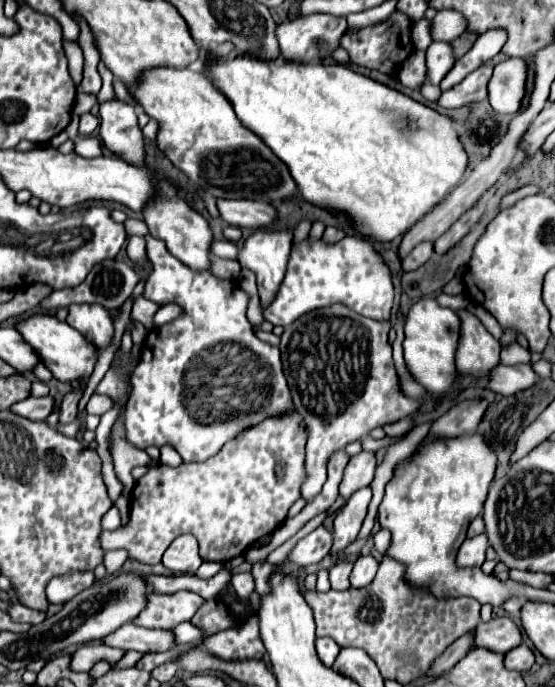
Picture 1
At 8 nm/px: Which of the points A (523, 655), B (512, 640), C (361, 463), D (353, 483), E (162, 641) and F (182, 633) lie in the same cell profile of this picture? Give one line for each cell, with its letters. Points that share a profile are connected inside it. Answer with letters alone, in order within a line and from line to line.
A
B
C D
E
F

